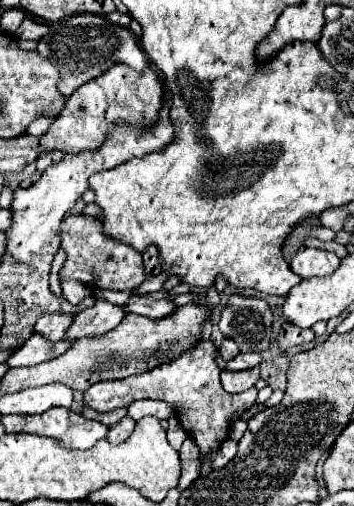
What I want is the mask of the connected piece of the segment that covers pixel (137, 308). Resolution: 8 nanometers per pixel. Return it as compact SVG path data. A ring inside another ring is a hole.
M131 296L129 298L129 310L131 312L139 312L143 316L149 316L153 320L159 320L161 316L167 316L169 312L175 312L175 304L169 300L155 300L151 296Z

